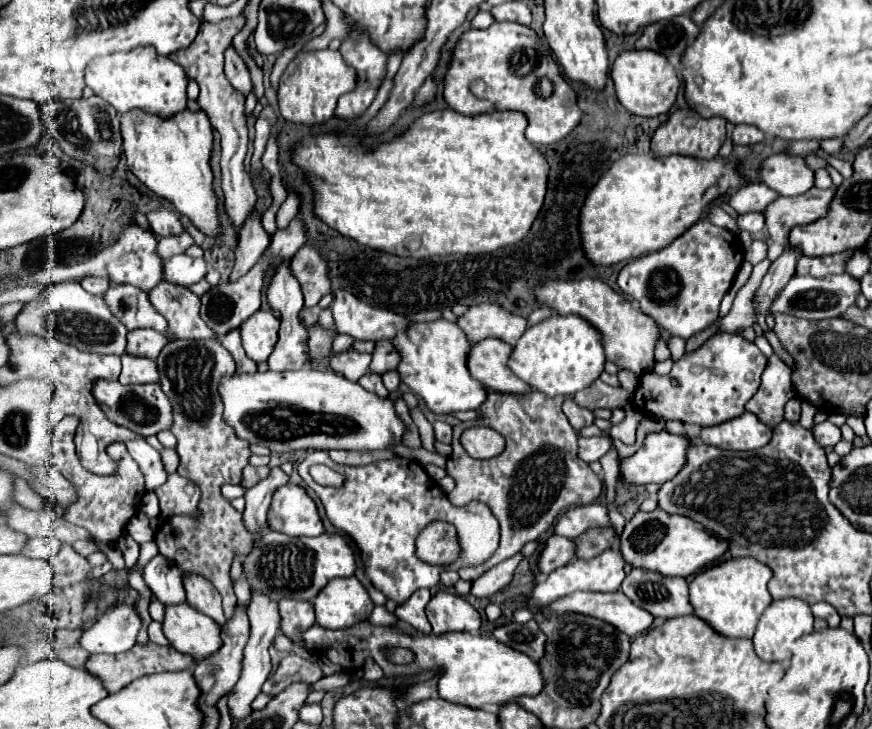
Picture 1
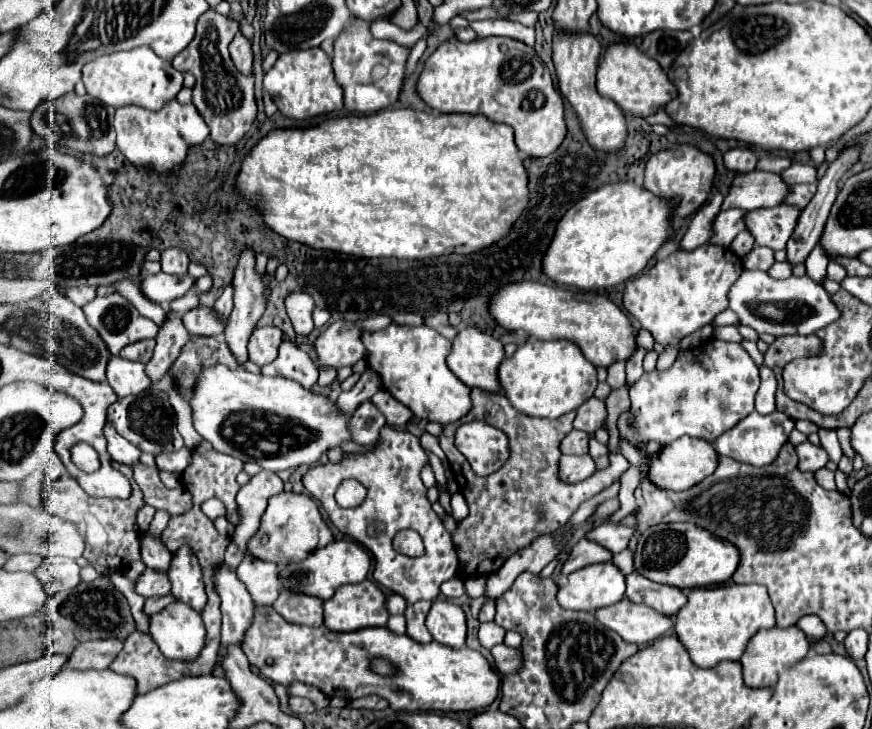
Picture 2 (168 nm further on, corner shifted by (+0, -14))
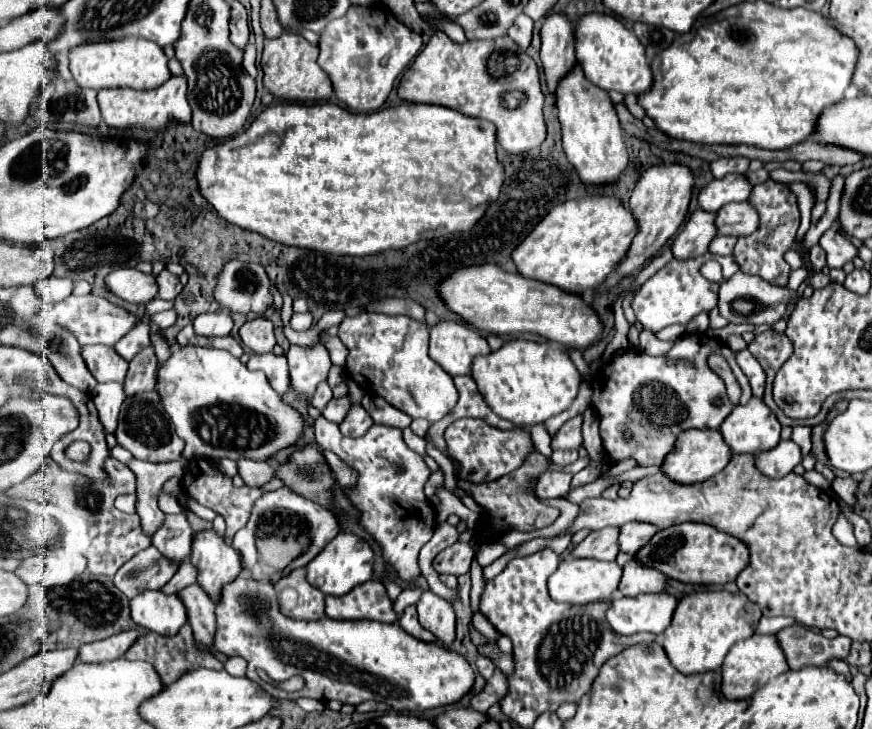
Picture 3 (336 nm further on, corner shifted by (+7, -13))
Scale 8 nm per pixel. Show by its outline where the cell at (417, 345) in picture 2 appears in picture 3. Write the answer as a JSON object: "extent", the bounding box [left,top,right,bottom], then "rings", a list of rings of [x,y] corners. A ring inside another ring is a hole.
{"extent":[339,313,457,423],"rings":[[[383,313],[345,317],[339,325],[339,339],[349,349],[347,375],[353,377],[361,387],[363,379],[367,379],[369,387],[379,397],[409,417],[423,417],[429,423],[435,423],[455,407],[457,389],[453,377],[427,355],[429,329],[419,321]]]}

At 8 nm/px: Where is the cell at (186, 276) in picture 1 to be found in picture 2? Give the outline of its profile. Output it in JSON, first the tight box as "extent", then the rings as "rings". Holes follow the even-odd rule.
{"extent":[140,272,194,306],"rings":[[[164,272],[146,276],[140,284],[142,294],[160,306],[166,306],[166,302],[172,302],[172,300],[184,296],[192,286],[194,286],[192,276],[172,276],[172,274],[164,274]]]}

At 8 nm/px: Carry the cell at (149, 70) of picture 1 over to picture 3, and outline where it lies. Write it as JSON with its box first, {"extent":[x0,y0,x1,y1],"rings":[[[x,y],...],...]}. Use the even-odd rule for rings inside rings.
{"extent":[69,37,171,91],"rings":[[[125,37],[125,41],[105,41],[105,43],[91,43],[71,49],[69,53],[69,69],[77,85],[87,89],[135,89],[135,91],[149,91],[163,85],[171,71],[167,67],[169,59],[165,57],[159,45],[153,41],[141,41],[137,37]]]}

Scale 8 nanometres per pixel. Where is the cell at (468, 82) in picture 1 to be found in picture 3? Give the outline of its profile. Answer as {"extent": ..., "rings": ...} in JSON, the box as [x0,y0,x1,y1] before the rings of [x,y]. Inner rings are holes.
{"extent":[397,31,547,153],"rings":[[[435,31],[427,45],[413,59],[413,63],[405,69],[397,93],[401,99],[411,103],[443,105],[469,117],[489,119],[497,127],[499,145],[509,153],[525,153],[529,149],[537,149],[547,137],[547,125],[543,119],[545,93],[541,89],[537,63],[525,51],[521,51],[519,45],[513,43],[507,35],[487,41],[473,39],[467,43],[455,43],[443,31]]]}

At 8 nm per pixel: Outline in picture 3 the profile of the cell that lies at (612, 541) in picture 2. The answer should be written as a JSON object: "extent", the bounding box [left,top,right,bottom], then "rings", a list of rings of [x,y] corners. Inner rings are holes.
{"extent":[619,523,657,555],"rings":[[[625,523],[619,531],[619,549],[635,555],[637,549],[641,549],[641,545],[645,545],[645,541],[649,541],[655,531],[657,527],[651,523]]]}

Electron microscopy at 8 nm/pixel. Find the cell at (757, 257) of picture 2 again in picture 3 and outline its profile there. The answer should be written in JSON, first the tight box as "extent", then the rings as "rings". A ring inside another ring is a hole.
{"extent":[733,179,808,291],"rings":[[[769,179],[761,185],[753,187],[749,201],[761,213],[761,229],[757,229],[757,233],[753,233],[749,237],[741,237],[737,241],[733,257],[739,265],[739,269],[747,275],[759,275],[769,283],[787,285],[789,289],[796,291],[808,277],[808,272],[803,267],[791,271],[791,267],[783,259],[783,253],[787,249],[791,249],[791,245],[797,237],[797,229],[799,229],[799,209],[797,209],[797,201],[795,201],[793,191],[789,191],[787,183],[779,183],[779,181]]]}

